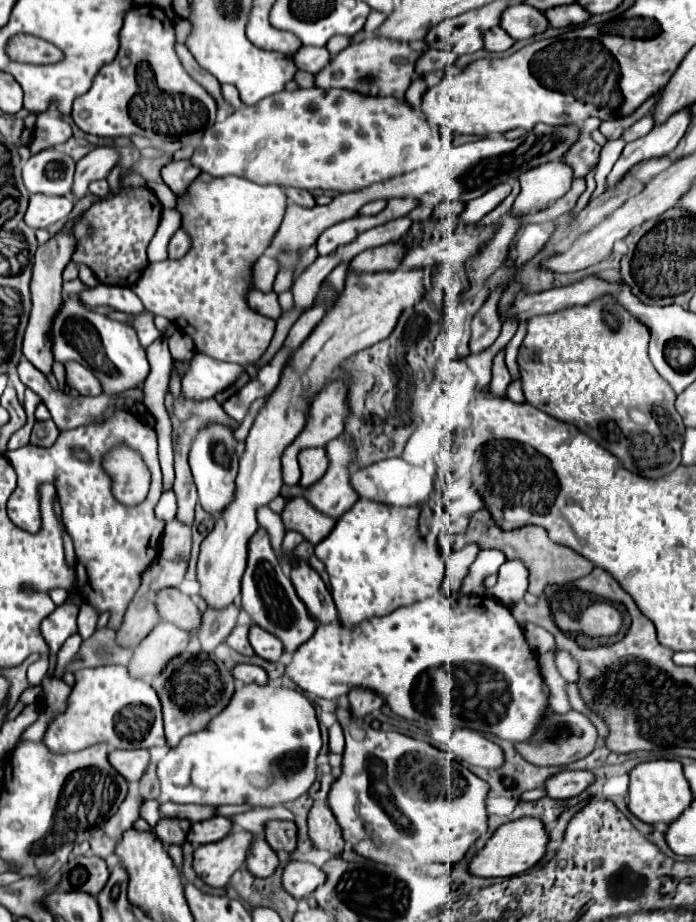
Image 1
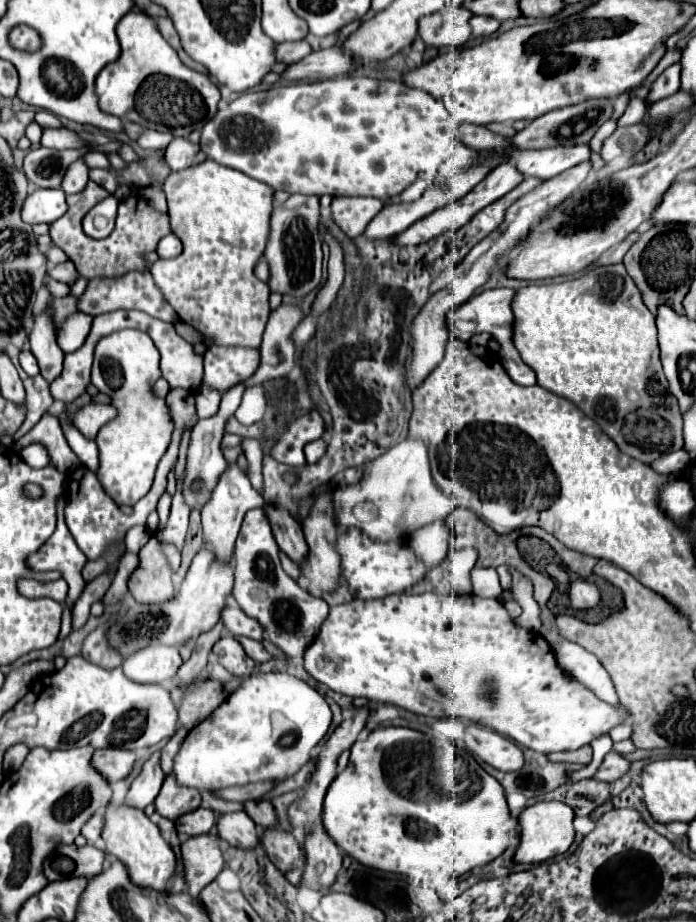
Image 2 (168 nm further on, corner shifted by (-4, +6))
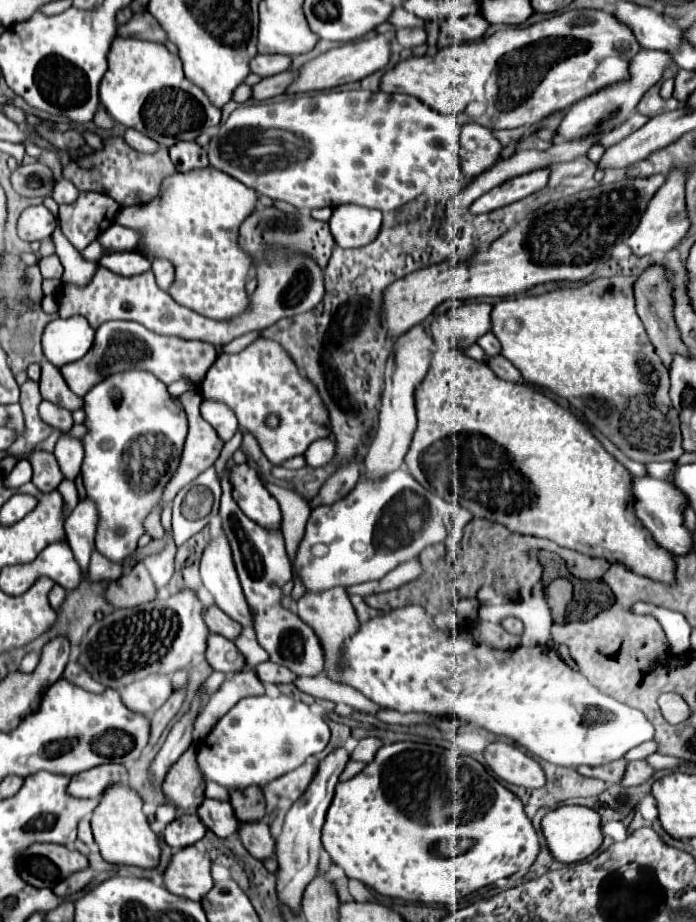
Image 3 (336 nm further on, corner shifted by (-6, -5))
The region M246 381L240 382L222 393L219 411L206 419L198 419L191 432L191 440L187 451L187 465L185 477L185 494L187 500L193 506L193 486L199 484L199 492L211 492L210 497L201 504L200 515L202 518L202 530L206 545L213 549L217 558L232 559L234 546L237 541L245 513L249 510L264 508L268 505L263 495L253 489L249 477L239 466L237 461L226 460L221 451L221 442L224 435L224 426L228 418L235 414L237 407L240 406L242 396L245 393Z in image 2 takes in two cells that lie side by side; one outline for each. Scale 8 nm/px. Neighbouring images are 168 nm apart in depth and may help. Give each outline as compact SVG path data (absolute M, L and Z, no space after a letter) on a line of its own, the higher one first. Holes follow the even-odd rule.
M246 381L240 382L229 388L222 393L221 402L219 405L219 411L206 419L198 419L198 422L194 424L191 432L191 440L189 441L189 448L187 451L187 465L186 465L186 477L185 477L185 494L187 494L187 500L191 502L193 506L193 498L195 498L195 492L193 492L193 486L199 484L199 492L209 492L213 490L218 481L218 475L222 474L222 471L226 467L226 458L221 451L221 442L224 435L224 426L228 418L235 414L237 407L240 406L242 396L245 393Z
M227 460L225 470L218 475L213 492L205 504L201 504L200 515L205 544L213 549L217 558L232 559L245 513L249 510L264 508L265 505L268 505L267 501L264 500L263 495L253 489L248 475L237 466L237 461Z

